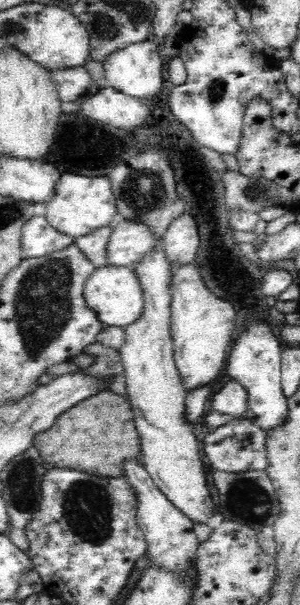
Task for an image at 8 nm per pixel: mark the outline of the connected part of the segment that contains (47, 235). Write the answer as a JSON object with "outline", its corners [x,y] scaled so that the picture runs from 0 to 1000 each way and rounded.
{"outline":[[[110,357],[73,375],[73,428],[143,425],[247,402],[247,395],[190,382],[150,357]]]}

